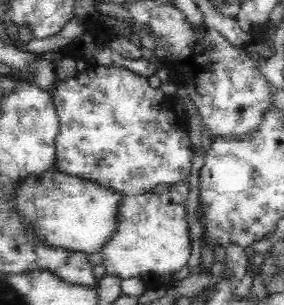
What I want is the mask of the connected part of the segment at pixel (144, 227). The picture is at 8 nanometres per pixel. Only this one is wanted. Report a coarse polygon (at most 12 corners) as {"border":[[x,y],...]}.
{"border":[[189,179],[121,196],[105,275],[164,277],[191,255]]}

